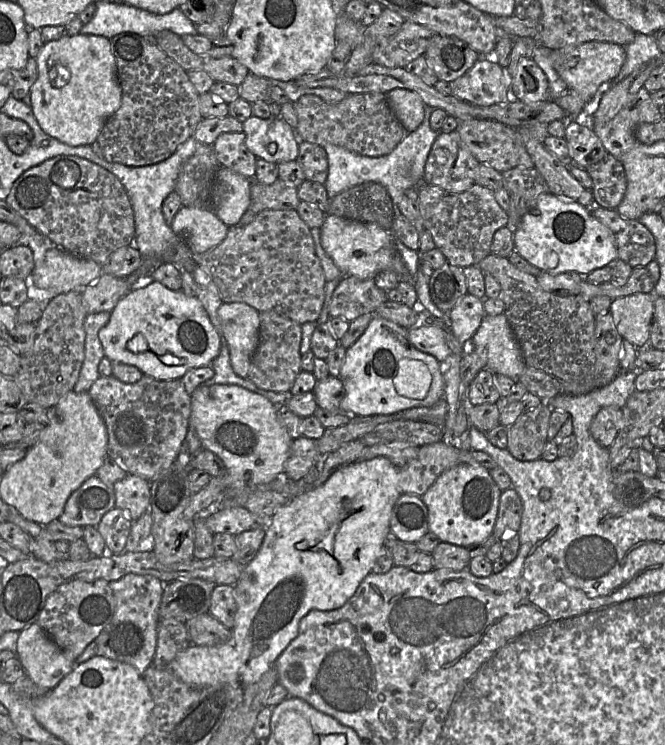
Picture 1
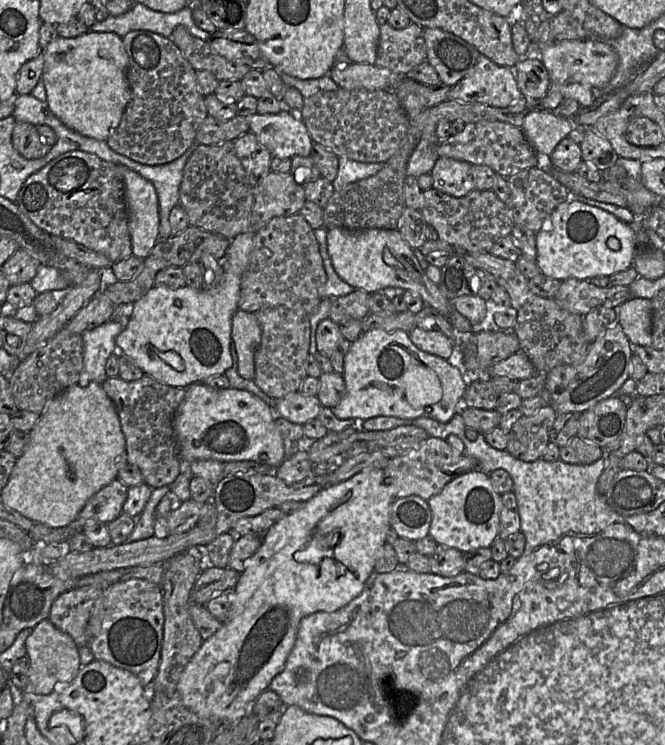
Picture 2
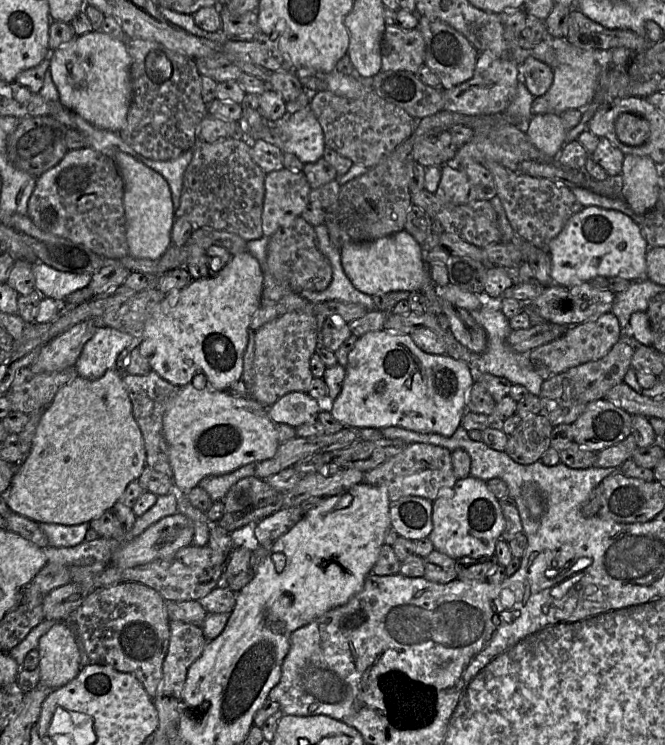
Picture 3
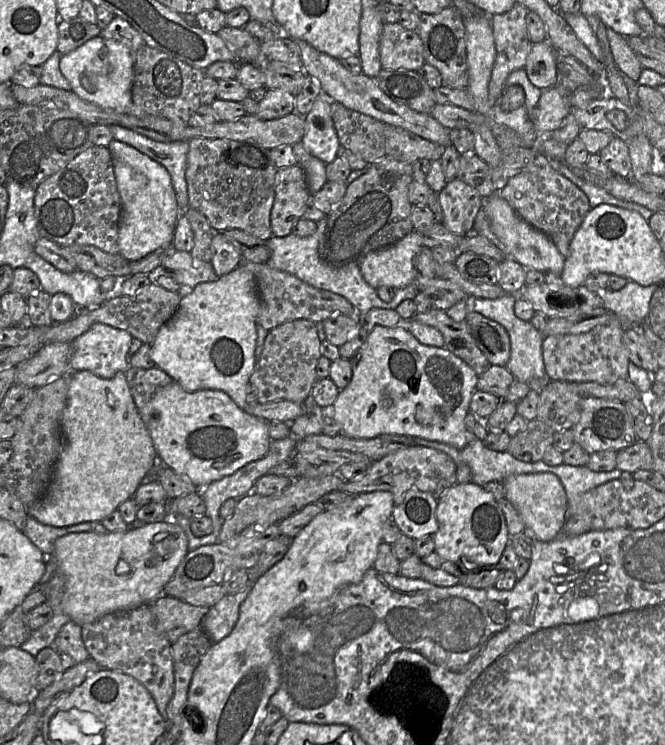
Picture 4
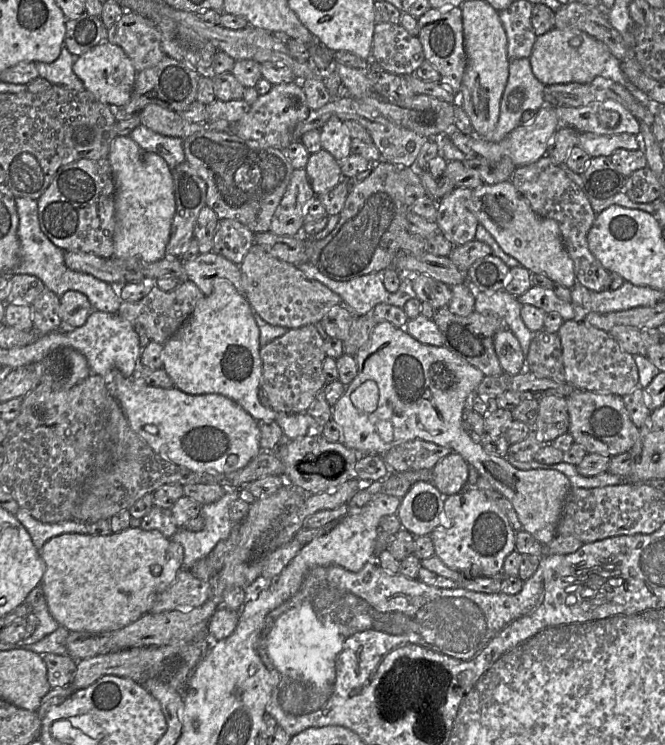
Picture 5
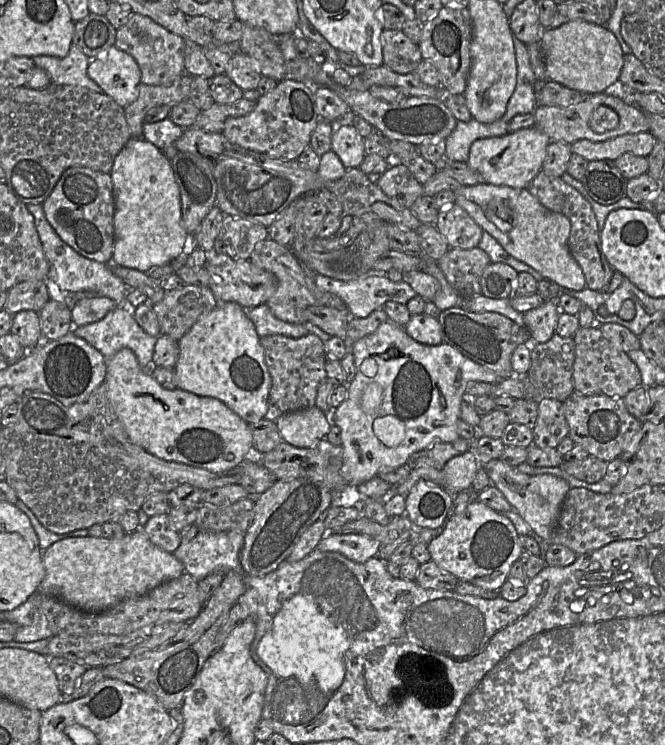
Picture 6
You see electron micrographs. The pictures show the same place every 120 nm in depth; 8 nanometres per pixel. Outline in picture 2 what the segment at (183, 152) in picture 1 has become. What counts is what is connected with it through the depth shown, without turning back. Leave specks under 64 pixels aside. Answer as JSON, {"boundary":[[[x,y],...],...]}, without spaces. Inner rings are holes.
{"boundary":[[[199,144],[191,145],[184,154],[172,162],[163,165],[146,165],[122,157],[122,162],[131,167],[143,178],[149,180],[155,187],[159,202],[158,241],[171,236],[169,214],[174,206],[179,204],[180,184],[184,166]]]}

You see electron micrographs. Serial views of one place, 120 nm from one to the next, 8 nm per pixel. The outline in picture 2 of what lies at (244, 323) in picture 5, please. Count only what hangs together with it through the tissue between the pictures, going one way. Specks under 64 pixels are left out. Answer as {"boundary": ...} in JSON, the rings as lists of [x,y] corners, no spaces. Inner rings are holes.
{"boundary":[[[251,231],[241,233],[230,241],[225,256],[221,259],[224,274],[215,288],[193,289],[185,285],[171,289],[164,285],[153,286],[134,302],[127,325],[116,337],[118,352],[129,357],[145,375],[173,387],[186,388],[192,383],[203,383],[209,376],[224,374],[232,366],[230,353],[232,317],[238,310],[241,278],[249,264],[254,234]],[[296,391],[277,400],[274,413],[277,417],[304,425],[312,419],[317,419],[322,408],[323,406],[316,396],[304,395]]]}

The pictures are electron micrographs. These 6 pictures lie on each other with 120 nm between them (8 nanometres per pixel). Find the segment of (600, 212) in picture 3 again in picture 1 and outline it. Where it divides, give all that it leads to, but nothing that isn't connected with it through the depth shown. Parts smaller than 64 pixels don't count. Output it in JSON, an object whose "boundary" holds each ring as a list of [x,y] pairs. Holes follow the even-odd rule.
{"boundary":[[[540,195],[535,209],[529,210],[513,233],[514,250],[543,272],[558,275],[577,272],[588,275],[618,259],[611,230],[591,215],[589,210],[566,196]]]}

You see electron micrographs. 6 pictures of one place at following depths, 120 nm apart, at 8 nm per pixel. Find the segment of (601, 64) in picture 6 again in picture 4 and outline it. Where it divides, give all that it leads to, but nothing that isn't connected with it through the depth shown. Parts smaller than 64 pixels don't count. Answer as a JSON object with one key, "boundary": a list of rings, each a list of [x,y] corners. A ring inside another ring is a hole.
{"boundary":[[[547,41],[533,43],[528,54],[525,70],[529,81],[539,89],[548,89],[557,79],[557,51]]]}

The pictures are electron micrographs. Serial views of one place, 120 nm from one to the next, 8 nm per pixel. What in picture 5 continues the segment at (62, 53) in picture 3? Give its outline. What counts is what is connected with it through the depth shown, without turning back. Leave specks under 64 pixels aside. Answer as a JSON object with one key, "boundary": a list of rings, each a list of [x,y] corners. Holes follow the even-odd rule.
{"boundary":[[[108,41],[77,57],[73,72],[82,81],[86,91],[115,109],[123,108],[129,102],[138,73],[124,50]]]}

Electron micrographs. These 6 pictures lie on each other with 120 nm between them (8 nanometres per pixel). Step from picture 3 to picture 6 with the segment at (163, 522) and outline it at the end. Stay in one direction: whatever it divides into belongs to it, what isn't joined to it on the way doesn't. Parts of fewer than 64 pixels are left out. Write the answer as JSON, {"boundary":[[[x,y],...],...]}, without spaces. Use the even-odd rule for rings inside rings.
{"boundary":[[[142,529],[126,533],[120,539],[92,536],[67,537],[53,543],[43,552],[45,577],[38,592],[51,596],[85,612],[103,612],[120,602],[146,594],[160,584],[176,579],[184,573],[184,566],[174,554],[154,545]]]}

